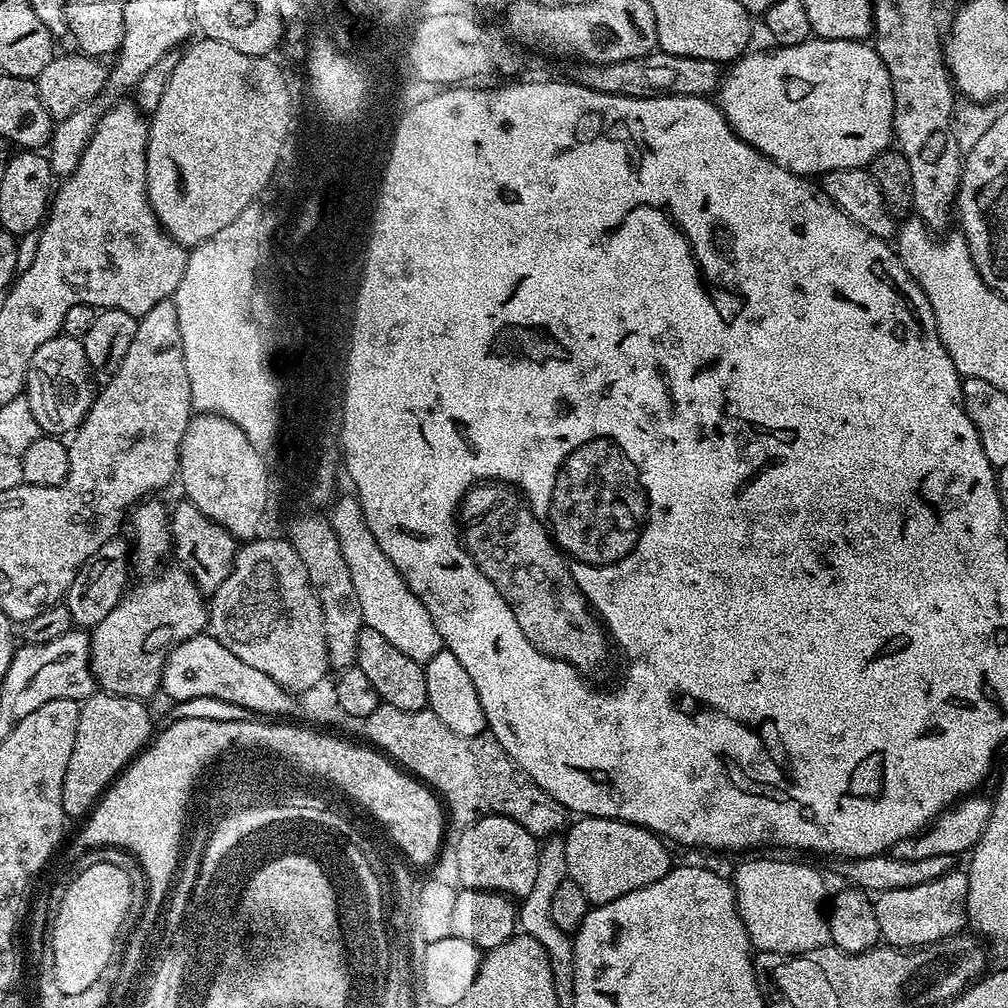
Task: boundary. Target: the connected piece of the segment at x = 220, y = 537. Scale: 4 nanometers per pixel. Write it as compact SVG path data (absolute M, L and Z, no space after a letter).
M187 498L181 499L181 504L171 509L170 527L172 529L172 548L178 559L179 567L185 568L194 578L201 592L211 594L230 578L230 570L236 561L238 541L218 522L214 522L198 510Z

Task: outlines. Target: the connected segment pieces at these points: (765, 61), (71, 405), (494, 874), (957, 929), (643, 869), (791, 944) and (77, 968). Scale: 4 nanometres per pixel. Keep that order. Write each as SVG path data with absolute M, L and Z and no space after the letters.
M809 38L801 42L798 46L786 46L785 48L776 46L771 49L773 52L749 51L740 57L739 60L731 61L732 68L723 73L718 85L718 107L720 113L724 115L724 121L732 128L754 150L758 150L766 158L770 158L778 166L790 170L795 176L805 178L820 178L826 172L834 170L846 170L847 168L868 168L872 159L880 152L889 151L893 143L892 118L894 116L894 94L890 86L890 74L886 74L886 66L882 62L880 55L876 53L875 47L871 43L863 40L822 40L819 38Z
M61 334L38 346L34 358L28 364L26 395L34 422L38 422L41 433L57 438L75 433L94 399L92 376L94 369L88 365L86 350L77 337Z
M483 816L477 824L472 824L470 827L463 829L463 831L459 833L459 836L460 841L455 841L454 847L457 850L460 888L473 888L474 890L486 890L487 892L502 892L509 898L523 898L533 889L535 877L537 875L538 856L541 845L538 843L537 837L530 834L530 830L518 826L518 822L514 822L505 816Z
M964 870L947 872L926 886L906 890L886 890L875 897L876 917L881 941L893 948L911 950L937 944L948 936L965 931L968 924L968 874Z
M580 816L571 821L563 839L567 879L578 882L578 890L586 894L592 906L614 902L614 898L622 898L622 894L642 890L642 886L658 882L658 878L674 867L672 856L668 853L669 845L661 837L636 824L627 824L625 820Z
M748 860L736 868L736 873L730 876L732 889L736 892L736 909L746 926L746 934L753 949L762 952L777 952L783 956L799 956L802 952L809 952L815 948L825 947L829 943L828 917L826 915L826 896L824 900L824 880L808 864L795 864L792 860Z
M105 862L91 866L73 877L60 908L60 920L56 920L54 947L56 948L55 980L60 980L61 996L79 994L86 990L102 974L114 942L121 939L120 927L126 910L130 910L130 878L123 866Z

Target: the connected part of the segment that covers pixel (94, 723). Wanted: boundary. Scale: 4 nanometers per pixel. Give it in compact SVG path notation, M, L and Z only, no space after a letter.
M97 691L80 704L80 713L78 714L78 734L74 734L74 750L70 750L70 763L66 765L66 778L62 778L62 806L64 807L65 817L80 816L87 817L88 813L96 806L97 800L108 791L108 785L144 751L146 745L153 739L154 727L152 728L152 716L148 713L149 705L143 700L135 700L129 696L115 696L113 692Z

